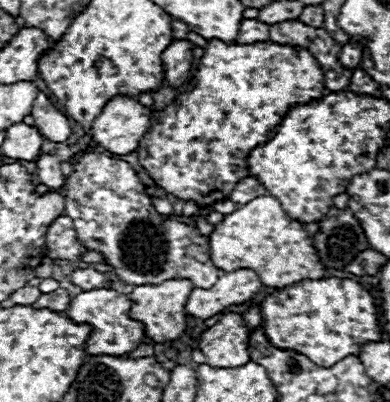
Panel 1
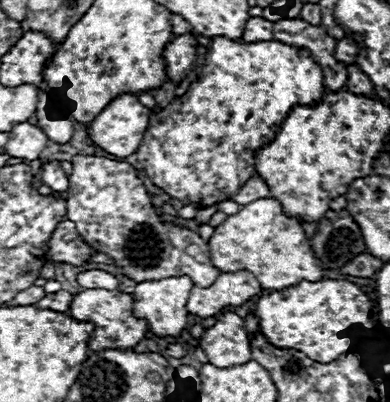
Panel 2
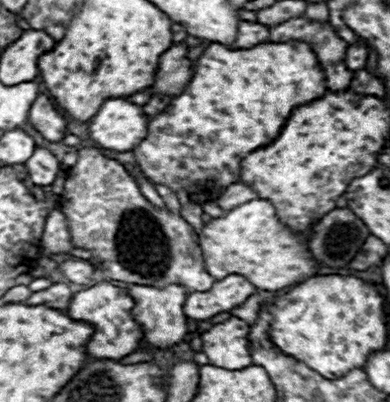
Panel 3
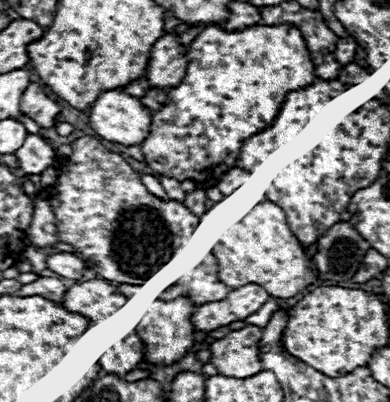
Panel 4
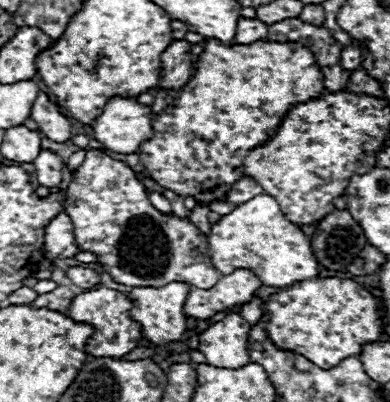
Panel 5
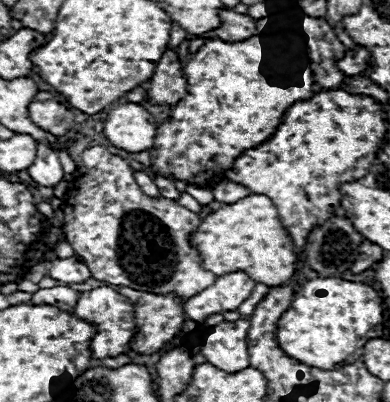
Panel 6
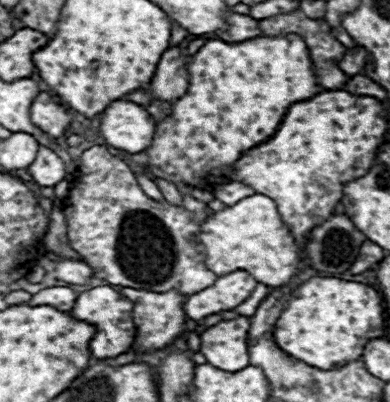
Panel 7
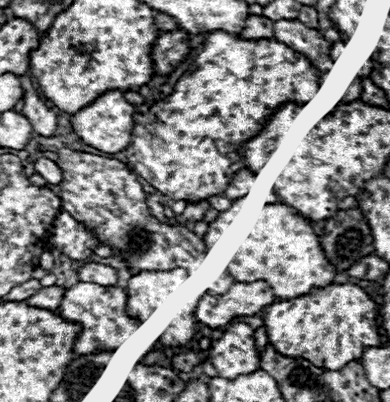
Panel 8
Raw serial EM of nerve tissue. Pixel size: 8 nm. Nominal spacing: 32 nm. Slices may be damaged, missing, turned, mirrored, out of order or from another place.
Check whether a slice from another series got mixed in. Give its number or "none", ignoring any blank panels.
none

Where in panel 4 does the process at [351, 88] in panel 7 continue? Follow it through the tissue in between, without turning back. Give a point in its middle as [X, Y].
[353, 75]

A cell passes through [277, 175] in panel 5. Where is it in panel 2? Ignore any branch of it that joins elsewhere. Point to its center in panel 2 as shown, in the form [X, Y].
[317, 153]

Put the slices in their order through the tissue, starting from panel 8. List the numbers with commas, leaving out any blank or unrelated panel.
8, 2, 1, 5, 3, 4, 7, 6

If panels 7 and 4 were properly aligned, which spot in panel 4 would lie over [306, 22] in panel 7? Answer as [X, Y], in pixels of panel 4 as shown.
[302, 10]

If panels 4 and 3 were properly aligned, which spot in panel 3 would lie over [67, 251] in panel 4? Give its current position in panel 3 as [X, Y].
[77, 255]

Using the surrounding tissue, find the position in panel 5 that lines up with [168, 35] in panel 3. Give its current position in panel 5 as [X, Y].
[168, 33]

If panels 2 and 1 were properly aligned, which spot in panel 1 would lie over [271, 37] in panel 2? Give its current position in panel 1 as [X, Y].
[269, 40]

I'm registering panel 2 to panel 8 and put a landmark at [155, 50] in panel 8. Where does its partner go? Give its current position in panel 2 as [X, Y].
[170, 51]

